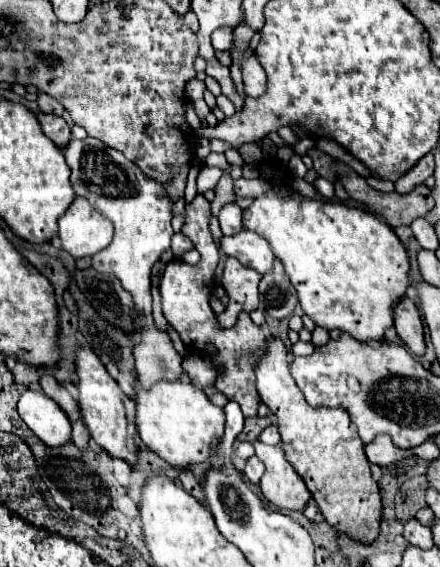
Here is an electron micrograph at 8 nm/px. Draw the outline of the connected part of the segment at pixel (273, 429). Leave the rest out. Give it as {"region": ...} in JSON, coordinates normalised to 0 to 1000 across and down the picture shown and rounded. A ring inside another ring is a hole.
{"region":[[[630,748],[607,751],[607,755],[589,765],[589,772],[584,772],[584,776],[589,776],[589,780],[598,780],[598,783],[634,787],[634,783],[639,783],[639,769],[634,769],[634,755],[630,755]]]}

